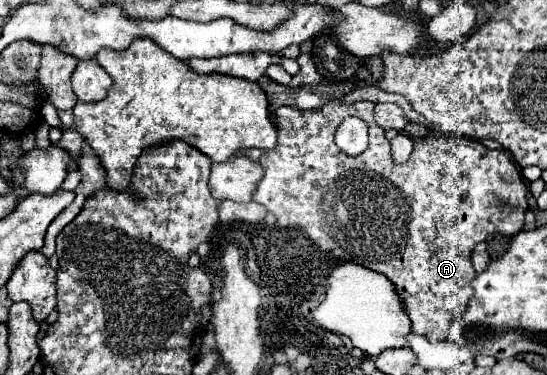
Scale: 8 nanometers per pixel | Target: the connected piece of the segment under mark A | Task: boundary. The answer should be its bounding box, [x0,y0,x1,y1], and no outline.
[254,97,528,341]

